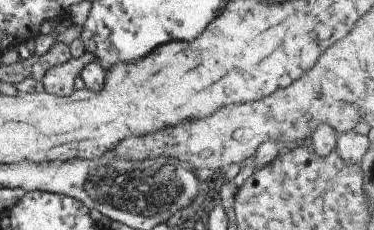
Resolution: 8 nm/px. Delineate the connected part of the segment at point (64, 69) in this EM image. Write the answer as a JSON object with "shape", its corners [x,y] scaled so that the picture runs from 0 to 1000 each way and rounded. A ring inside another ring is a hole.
{"shape":[[[225,226],[225,239],[209,252],[193,248],[187,265],[131,300],[110,343],[120,396],[166,422],[193,413],[201,400],[198,352],[203,352],[203,335],[214,330],[225,291],[259,265],[262,257],[251,252],[246,235]]]}

